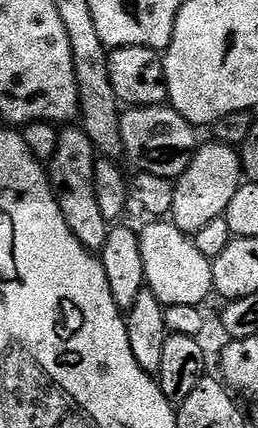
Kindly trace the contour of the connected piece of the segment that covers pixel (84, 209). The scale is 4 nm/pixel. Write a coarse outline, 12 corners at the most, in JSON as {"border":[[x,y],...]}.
{"border":[[71,124],[49,163],[69,232],[102,251],[109,224],[97,205],[95,146]]}

